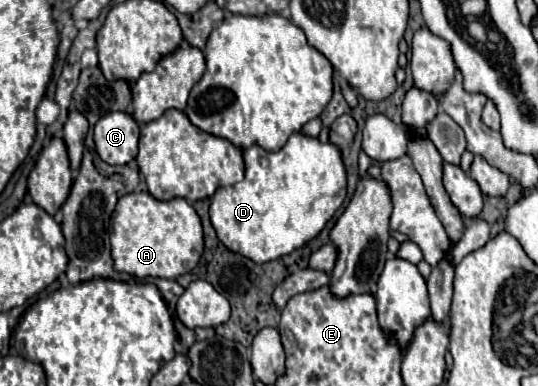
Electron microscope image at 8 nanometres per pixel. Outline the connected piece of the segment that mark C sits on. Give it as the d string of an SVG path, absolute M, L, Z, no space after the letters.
M109 113L95 125L95 149L109 165L127 165L137 157L139 123L127 113Z

